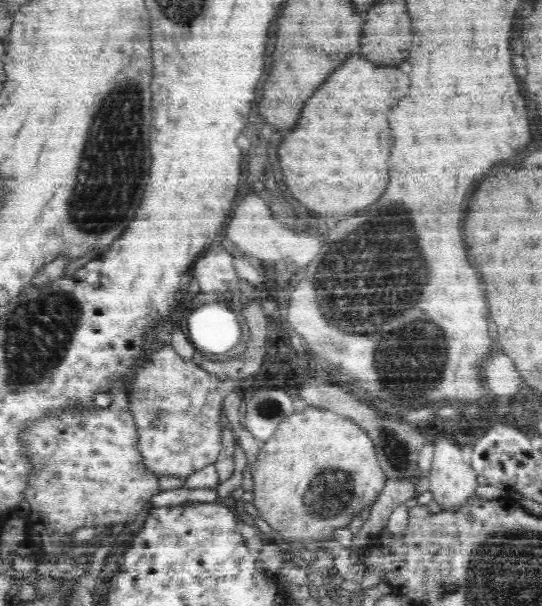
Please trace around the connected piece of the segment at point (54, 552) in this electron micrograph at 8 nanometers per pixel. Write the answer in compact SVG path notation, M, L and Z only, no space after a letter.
M120 389L116 397L111 397L112 405L104 411L60 413L51 411L44 417L33 421L20 432L24 442L24 452L31 461L31 472L23 491L24 501L30 509L25 514L27 534L25 547L31 549L35 561L54 559L72 549L72 533L80 527L96 527L105 522L126 522L138 517L149 503L149 499L159 492L158 476L148 471L136 450L138 432L135 416L129 413L128 393Z

